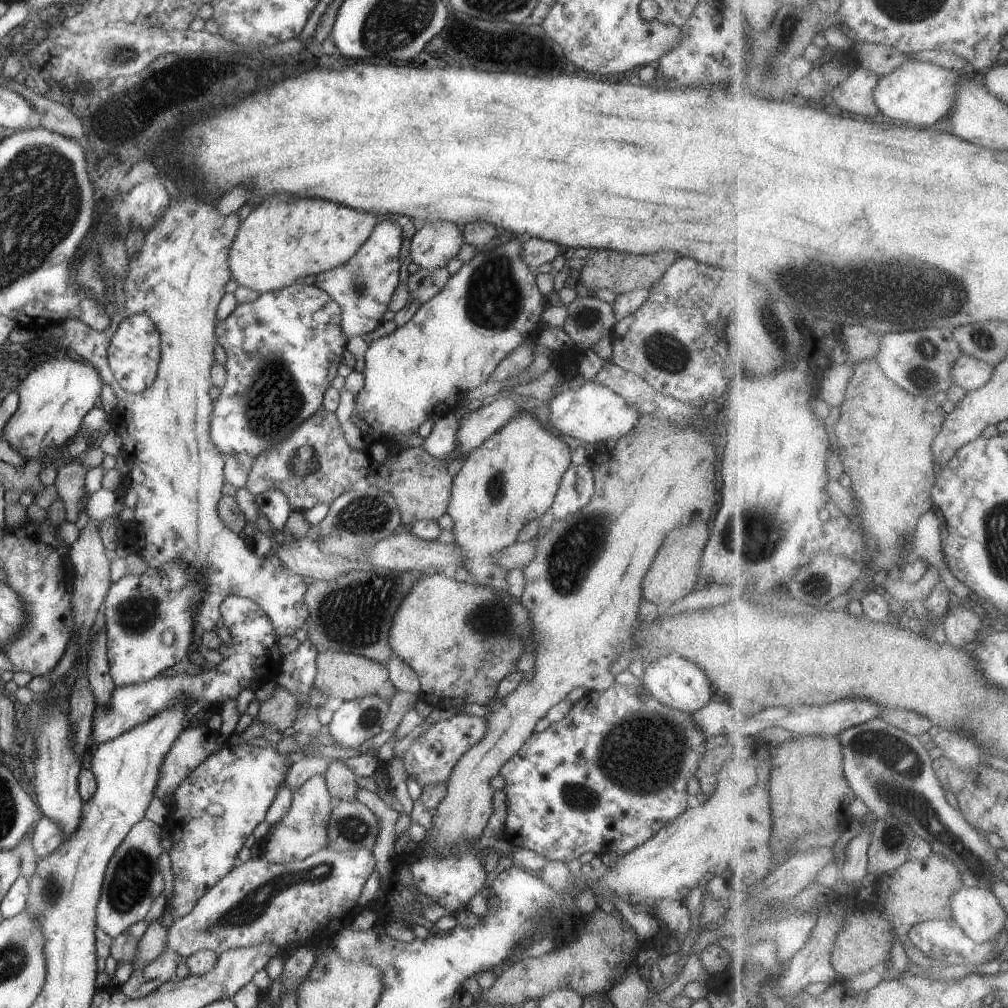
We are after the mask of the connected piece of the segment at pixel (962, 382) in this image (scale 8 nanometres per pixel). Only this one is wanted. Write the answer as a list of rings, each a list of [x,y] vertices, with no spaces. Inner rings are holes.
[[[962,355],[955,364],[953,379],[956,385],[966,387],[969,391],[977,391],[993,379],[997,368],[998,365],[977,356]]]

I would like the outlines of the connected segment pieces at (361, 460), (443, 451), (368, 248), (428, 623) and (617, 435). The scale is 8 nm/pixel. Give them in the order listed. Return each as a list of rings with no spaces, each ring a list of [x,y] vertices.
[[[320,407],[284,440],[255,456],[245,487],[254,498],[264,491],[282,488],[291,510],[304,513],[320,503],[328,506],[341,494],[351,491],[358,480],[370,477],[373,465],[367,450],[352,448],[346,442],[336,413]]]
[[[455,412],[434,420],[432,431],[424,439],[422,447],[430,456],[444,460],[456,450],[458,427],[459,419]]]
[[[388,218],[380,219],[368,240],[346,264],[316,275],[313,284],[330,295],[340,307],[341,327],[347,340],[354,335],[369,333],[383,322],[382,316],[398,287],[401,264],[398,254],[402,241],[401,226]]]
[[[436,571],[424,573],[419,579],[413,582],[411,591],[405,596],[399,609],[393,616],[393,624],[389,632],[389,645],[394,655],[402,659],[406,664],[409,664],[410,668],[416,671],[421,684],[421,696],[432,694],[432,696],[438,698],[438,700],[452,700],[455,704],[470,704],[476,702],[478,704],[488,705],[496,697],[500,681],[516,671],[516,664],[518,664],[520,656],[522,656],[526,650],[531,650],[534,654],[534,649],[537,648],[537,638],[535,637],[535,624],[533,623],[530,611],[518,598],[510,595],[508,591],[496,592],[488,585],[458,581],[454,579],[454,577],[449,577],[444,573]]]
[[[586,381],[578,390],[560,390],[558,395],[549,401],[549,413],[543,420],[549,429],[560,436],[572,436],[584,443],[605,443],[608,440],[617,442],[624,434],[628,434],[637,425],[640,415],[623,396],[602,385]]]

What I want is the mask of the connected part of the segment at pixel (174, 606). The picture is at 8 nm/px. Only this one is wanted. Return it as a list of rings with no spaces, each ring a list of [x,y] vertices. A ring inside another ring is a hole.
[[[175,561],[165,562],[157,569],[148,568],[140,576],[126,573],[110,587],[103,606],[107,629],[109,673],[116,687],[145,683],[189,654],[194,630],[193,616],[204,593],[205,587],[201,577],[187,564],[181,565]],[[168,628],[174,632],[174,641],[170,646],[165,646],[160,636]]]

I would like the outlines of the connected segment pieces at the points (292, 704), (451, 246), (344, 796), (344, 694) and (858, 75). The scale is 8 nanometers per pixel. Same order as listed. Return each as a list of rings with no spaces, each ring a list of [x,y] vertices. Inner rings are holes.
[[[278,685],[271,699],[260,702],[259,711],[254,718],[267,727],[282,731],[292,726],[300,707],[297,698]]]
[[[426,223],[411,238],[410,258],[420,269],[444,269],[464,243],[462,229],[457,224]]]
[[[332,760],[329,762],[326,773],[322,776],[326,779],[327,789],[334,799],[345,800],[348,802],[356,801],[358,785],[356,775],[343,762]]]
[[[324,651],[317,653],[317,673],[313,686],[324,697],[330,697],[330,702],[333,699],[346,702],[372,695],[390,702],[397,692],[392,682],[390,682],[386,666],[363,656],[354,653],[345,653],[344,651]]]
[[[864,67],[857,68],[851,78],[842,83],[832,94],[836,102],[854,114],[862,114],[868,118],[883,116],[877,105],[876,89],[882,80],[879,74]]]

